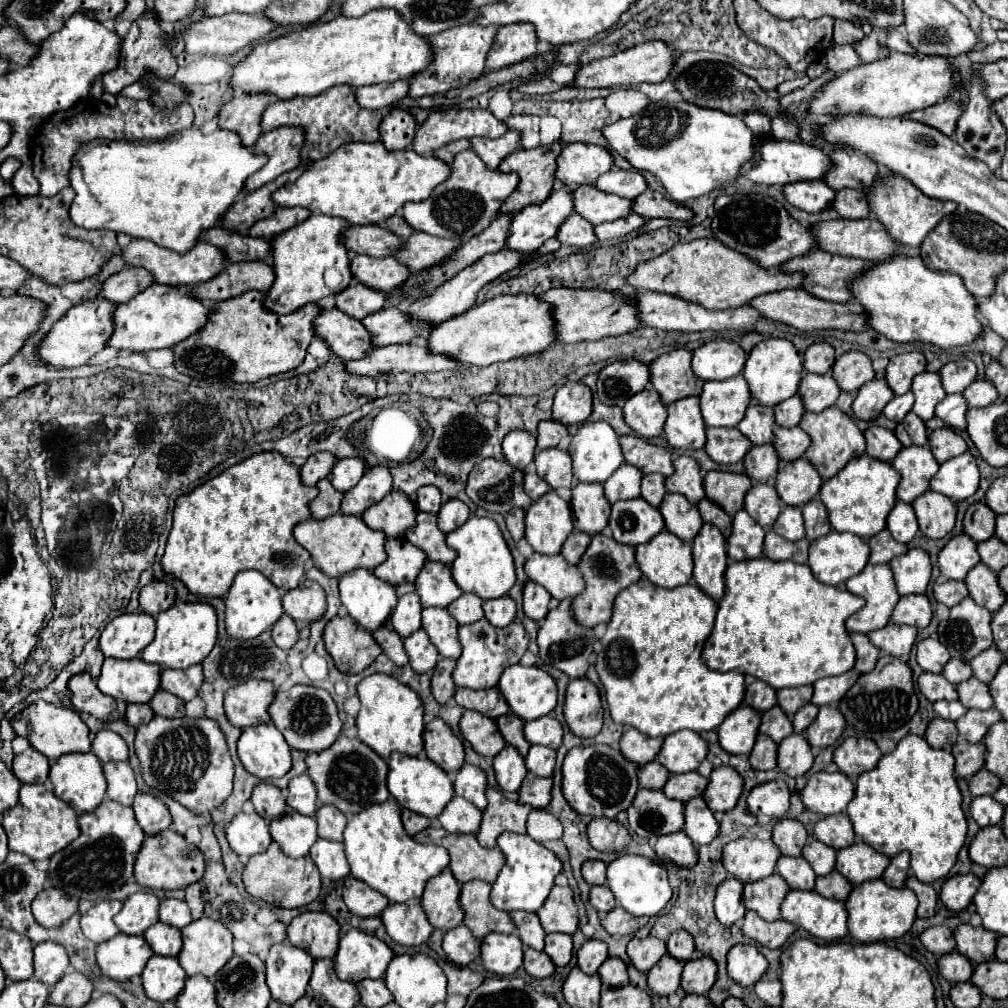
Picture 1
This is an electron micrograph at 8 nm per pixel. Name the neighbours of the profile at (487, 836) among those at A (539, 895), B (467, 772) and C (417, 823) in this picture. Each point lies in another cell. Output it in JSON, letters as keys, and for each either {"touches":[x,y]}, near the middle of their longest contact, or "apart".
{"A":{"touches":[508,831]},"B":{"touches":[486,799]},"C":"apart"}

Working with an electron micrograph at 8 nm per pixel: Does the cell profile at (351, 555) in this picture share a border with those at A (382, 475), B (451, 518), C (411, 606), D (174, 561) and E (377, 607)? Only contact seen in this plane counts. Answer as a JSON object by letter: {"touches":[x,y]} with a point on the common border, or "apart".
{"A":{"touches":[349,514]},"B":"apart","C":"apart","D":{"touches":[296,539]},"E":{"touches":[355,569]}}

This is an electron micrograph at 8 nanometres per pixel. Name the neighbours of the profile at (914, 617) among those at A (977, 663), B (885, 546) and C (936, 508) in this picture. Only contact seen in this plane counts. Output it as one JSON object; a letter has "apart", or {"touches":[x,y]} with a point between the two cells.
{"A":"apart","B":"apart","C":"apart"}

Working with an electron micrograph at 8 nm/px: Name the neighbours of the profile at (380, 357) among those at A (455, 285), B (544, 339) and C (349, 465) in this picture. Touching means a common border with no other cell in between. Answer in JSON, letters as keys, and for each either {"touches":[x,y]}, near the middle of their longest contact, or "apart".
{"A":"apart","B":{"touches":[440,354]},"C":"apart"}

